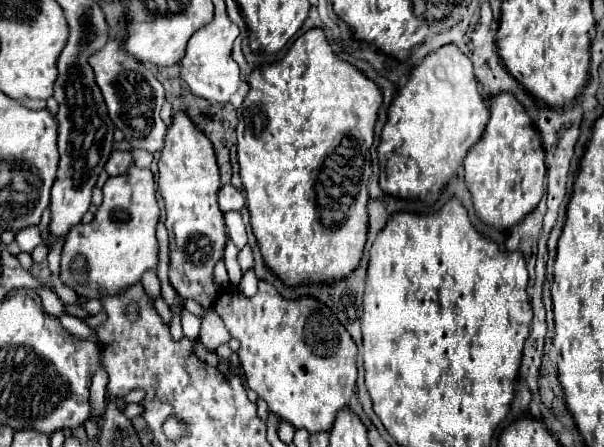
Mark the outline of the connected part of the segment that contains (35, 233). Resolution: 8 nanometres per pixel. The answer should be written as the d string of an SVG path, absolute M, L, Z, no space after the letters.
M28 227L28 229L22 229L20 233L16 233L16 243L20 245L22 251L32 253L34 247L42 243L42 237L40 237L38 227Z

